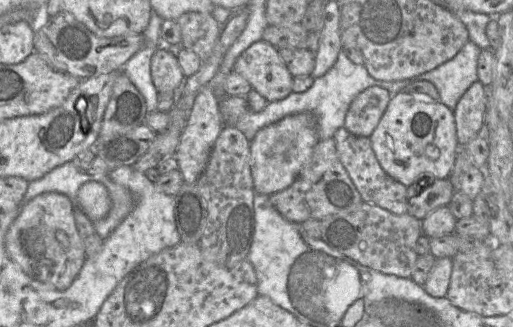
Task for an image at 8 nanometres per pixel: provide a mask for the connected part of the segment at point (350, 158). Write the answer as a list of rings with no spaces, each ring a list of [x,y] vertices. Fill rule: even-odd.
[[[344,127],[339,128],[333,139],[337,155],[364,202],[377,205],[395,214],[407,213],[407,187],[390,177],[380,166],[371,147],[370,138],[357,137]]]

